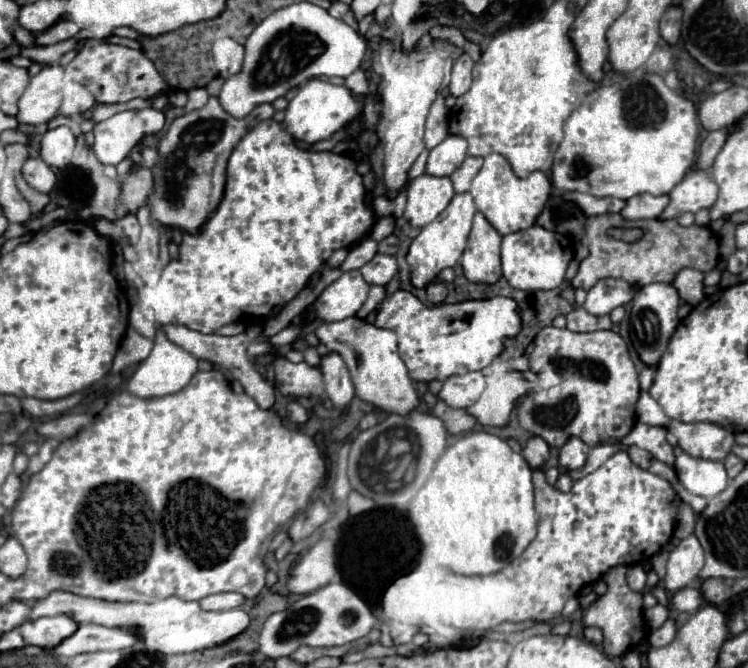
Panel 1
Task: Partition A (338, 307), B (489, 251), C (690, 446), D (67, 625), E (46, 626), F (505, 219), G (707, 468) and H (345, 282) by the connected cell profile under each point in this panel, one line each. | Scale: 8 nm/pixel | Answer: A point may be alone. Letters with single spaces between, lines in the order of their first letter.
A H
B
C
D E
F
G

